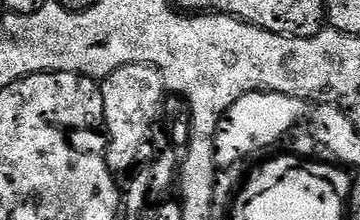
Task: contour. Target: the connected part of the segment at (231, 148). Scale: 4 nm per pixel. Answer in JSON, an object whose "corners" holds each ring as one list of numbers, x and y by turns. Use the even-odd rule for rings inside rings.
{"corners":[[253,91,226,111,217,126,214,138,214,162,219,167,230,167,244,157,254,155,276,144,310,113,311,104,304,99,276,94,273,91]]}

